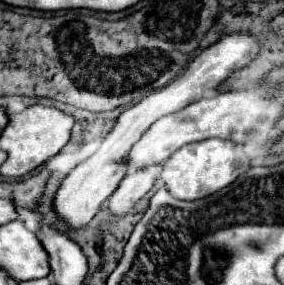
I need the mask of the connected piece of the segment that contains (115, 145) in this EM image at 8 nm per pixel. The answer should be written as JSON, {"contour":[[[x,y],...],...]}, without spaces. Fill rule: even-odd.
{"contour":[[[244,33],[226,35],[216,45],[212,45],[212,47],[204,49],[200,55],[196,55],[190,61],[188,69],[180,77],[176,77],[170,85],[166,85],[164,89],[158,89],[156,93],[150,93],[140,103],[124,109],[120,113],[114,129],[100,143],[98,151],[92,157],[88,157],[86,161],[82,161],[80,165],[76,165],[72,169],[72,173],[62,181],[62,185],[56,193],[56,199],[54,199],[54,207],[56,207],[58,215],[72,227],[88,225],[92,221],[92,217],[98,213],[98,209],[102,207],[102,203],[116,191],[118,183],[124,179],[124,175],[128,171],[126,153],[130,153],[130,149],[140,141],[142,133],[146,133],[146,129],[160,117],[164,117],[168,113],[176,113],[194,101],[200,101],[204,97],[204,93],[216,89],[236,69],[246,67],[258,55],[258,51],[260,51],[260,43],[252,35],[244,35]]]}

